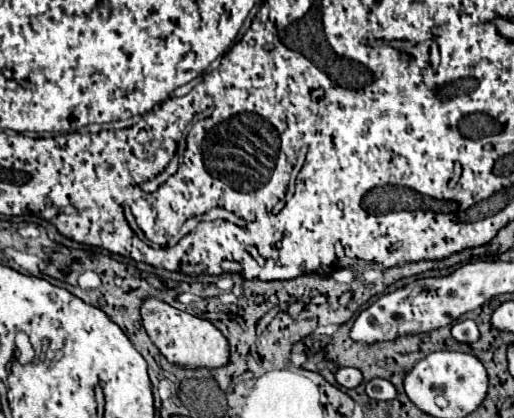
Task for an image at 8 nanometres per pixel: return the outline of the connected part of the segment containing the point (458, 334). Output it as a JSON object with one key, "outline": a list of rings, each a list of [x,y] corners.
{"outline":[[[465,319],[465,321],[457,321],[453,327],[451,327],[451,333],[457,341],[463,341],[463,343],[473,343],[479,339],[479,329],[475,325],[475,321],[471,319]]]}

